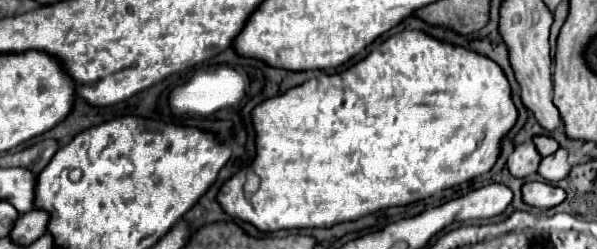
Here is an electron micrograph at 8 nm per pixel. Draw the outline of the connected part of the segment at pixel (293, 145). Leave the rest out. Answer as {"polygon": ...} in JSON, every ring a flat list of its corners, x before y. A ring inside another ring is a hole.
{"polygon":[[404,30,400,34,390,36,382,44,378,44,364,60,356,62,348,70,338,72,338,74,320,74,316,78,306,80,304,84,300,84,296,88,286,90,280,96,260,102,252,110,252,124,256,130,256,158,254,158,252,166,248,168,260,178,260,188,250,198,246,198,244,196,246,178,244,178,244,170,240,170,238,174,234,174,230,180,226,180,222,184,216,200,228,216,248,222,260,232,294,230,294,228,330,228,334,224,358,220,366,214,372,214,372,212,378,212,378,210,384,210,390,206,404,206,404,204,418,202,418,200,438,194,446,188,452,188,466,180,472,180,480,174,486,174,496,164,496,158,500,154,500,140,516,124,516,118,518,118,518,110,510,98,508,80,496,62,492,62,490,58,480,56,476,52,470,52,466,48,434,40,420,30]]}

